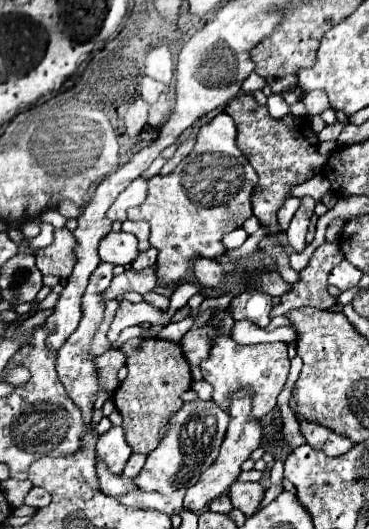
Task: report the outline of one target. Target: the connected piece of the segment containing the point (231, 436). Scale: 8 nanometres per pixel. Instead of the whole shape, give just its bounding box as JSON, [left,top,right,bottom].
[183,389,261,513]

